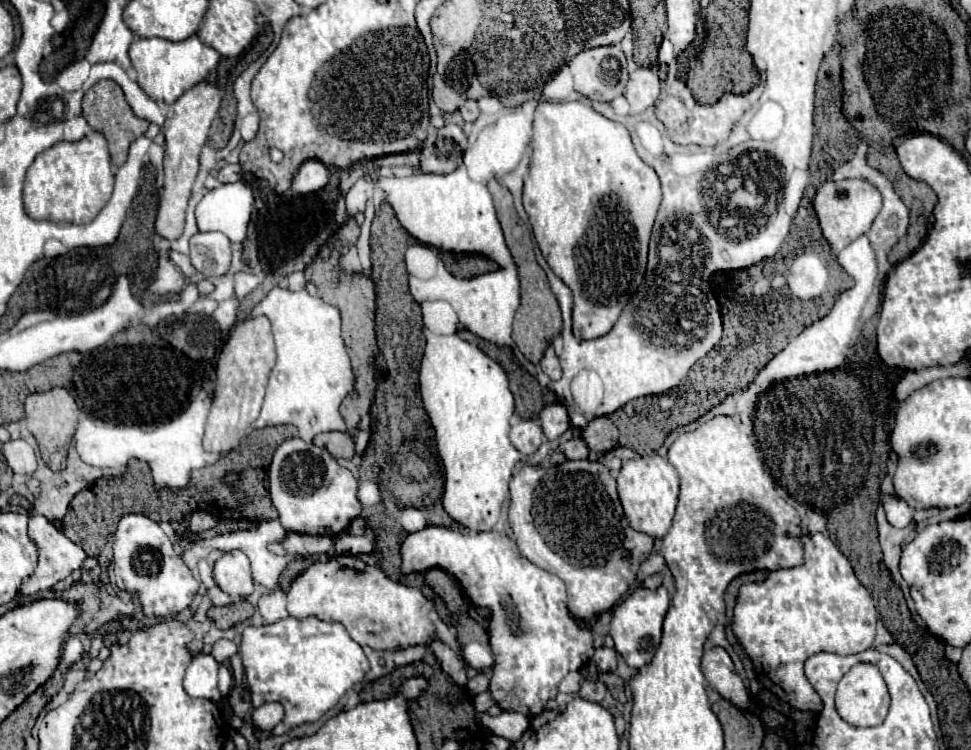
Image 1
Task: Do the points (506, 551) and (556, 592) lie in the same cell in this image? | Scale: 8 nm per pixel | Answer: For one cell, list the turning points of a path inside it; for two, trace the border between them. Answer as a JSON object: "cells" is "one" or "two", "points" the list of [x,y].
{"cells":"one","points":[[524,573],[536,571],[545,577]]}

